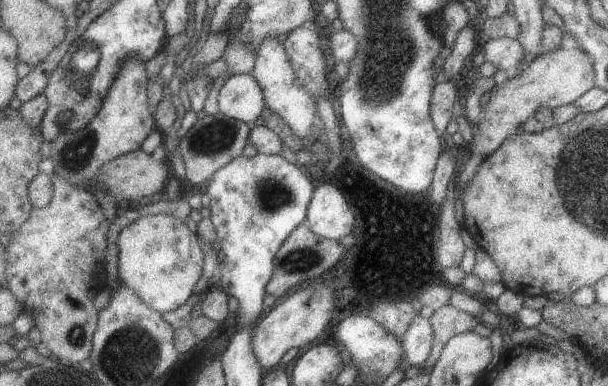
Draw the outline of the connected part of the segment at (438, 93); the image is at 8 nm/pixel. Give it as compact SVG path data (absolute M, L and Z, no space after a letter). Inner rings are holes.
M445 78L433 86L429 102L429 115L440 135L445 132L446 124L451 120L452 106L456 99L457 88L449 78Z

